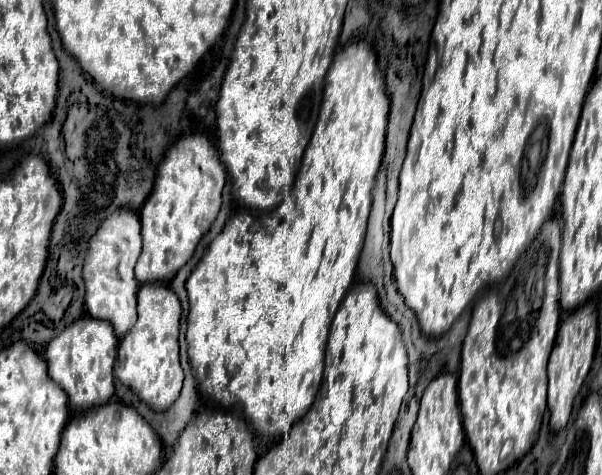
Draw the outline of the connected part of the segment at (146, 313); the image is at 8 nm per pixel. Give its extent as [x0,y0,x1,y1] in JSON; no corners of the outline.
[114,285,184,411]

